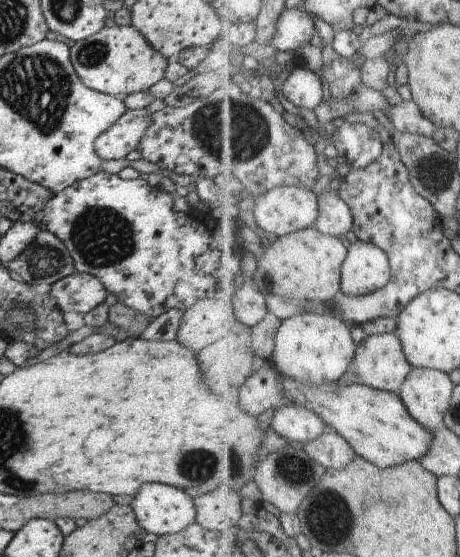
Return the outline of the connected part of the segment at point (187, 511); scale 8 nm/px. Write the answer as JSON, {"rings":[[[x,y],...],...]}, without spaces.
{"rings":[[[145,484],[145,486],[141,486],[131,505],[139,526],[147,533],[151,532],[159,537],[178,533],[191,523],[196,522],[194,499],[185,490],[168,484]]]}

